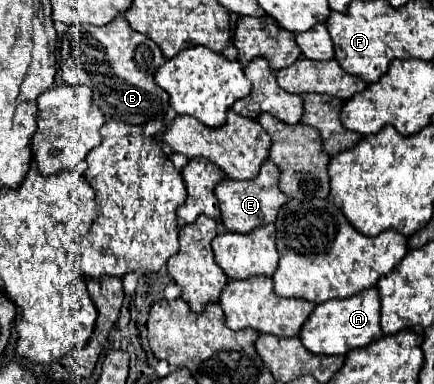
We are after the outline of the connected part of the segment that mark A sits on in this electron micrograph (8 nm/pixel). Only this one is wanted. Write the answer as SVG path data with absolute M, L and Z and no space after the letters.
M366 289L346 299L326 301L316 305L314 313L308 317L300 331L300 339L310 353L316 355L346 355L352 349L366 347L382 337L380 329L380 295L378 289Z

